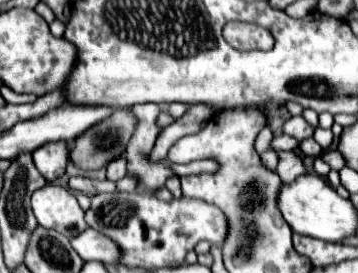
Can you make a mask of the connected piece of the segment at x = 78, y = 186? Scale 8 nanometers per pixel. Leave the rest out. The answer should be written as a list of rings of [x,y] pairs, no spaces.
[[[73,176],[73,178],[69,178],[69,188],[79,190],[79,192],[83,192],[83,194],[87,194],[87,196],[93,196],[93,194],[97,194],[97,192],[111,192],[111,190],[113,190],[113,186],[111,186],[109,182],[89,180],[89,178],[85,178],[85,176]]]

